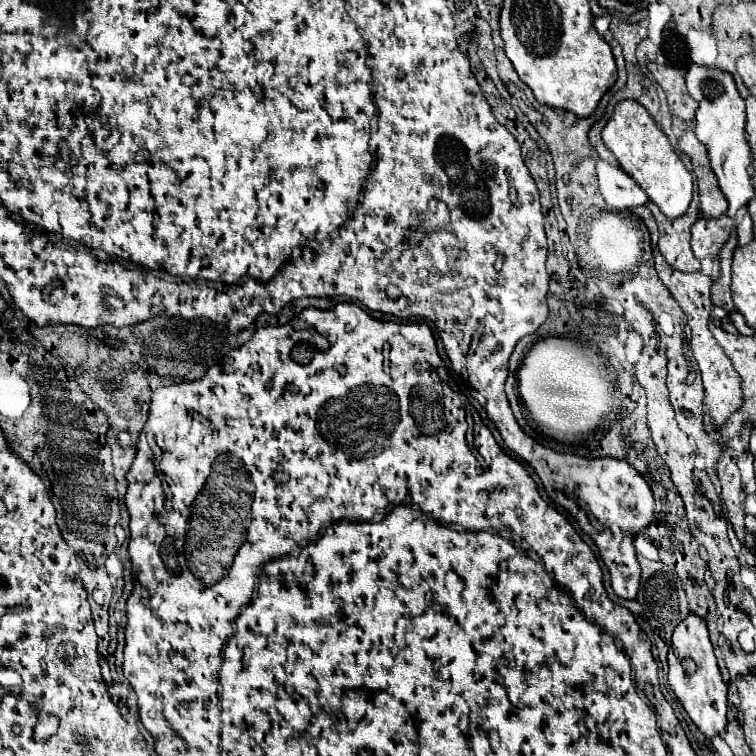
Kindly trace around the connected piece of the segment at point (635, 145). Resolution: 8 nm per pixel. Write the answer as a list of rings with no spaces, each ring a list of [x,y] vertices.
[[[633,99],[617,103],[615,113],[601,135],[623,171],[627,171],[635,179],[635,183],[669,219],[677,219],[687,211],[693,197],[693,175],[685,165],[681,165],[681,159],[673,151],[667,135],[655,125],[653,117],[643,105]]]

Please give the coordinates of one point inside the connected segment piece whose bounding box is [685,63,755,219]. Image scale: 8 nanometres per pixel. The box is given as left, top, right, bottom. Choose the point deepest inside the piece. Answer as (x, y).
(720, 119)

